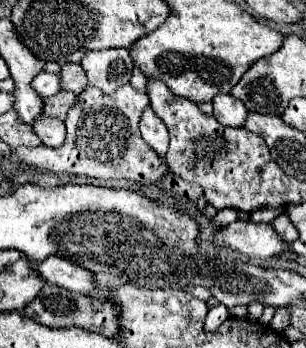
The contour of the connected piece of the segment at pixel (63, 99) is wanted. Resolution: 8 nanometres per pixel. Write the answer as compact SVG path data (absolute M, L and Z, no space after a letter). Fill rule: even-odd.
M60 90L56 96L44 98L42 114L44 114L44 116L54 116L54 118L64 120L64 118L66 118L68 108L70 108L74 102L76 102L76 94L66 92L66 90Z

